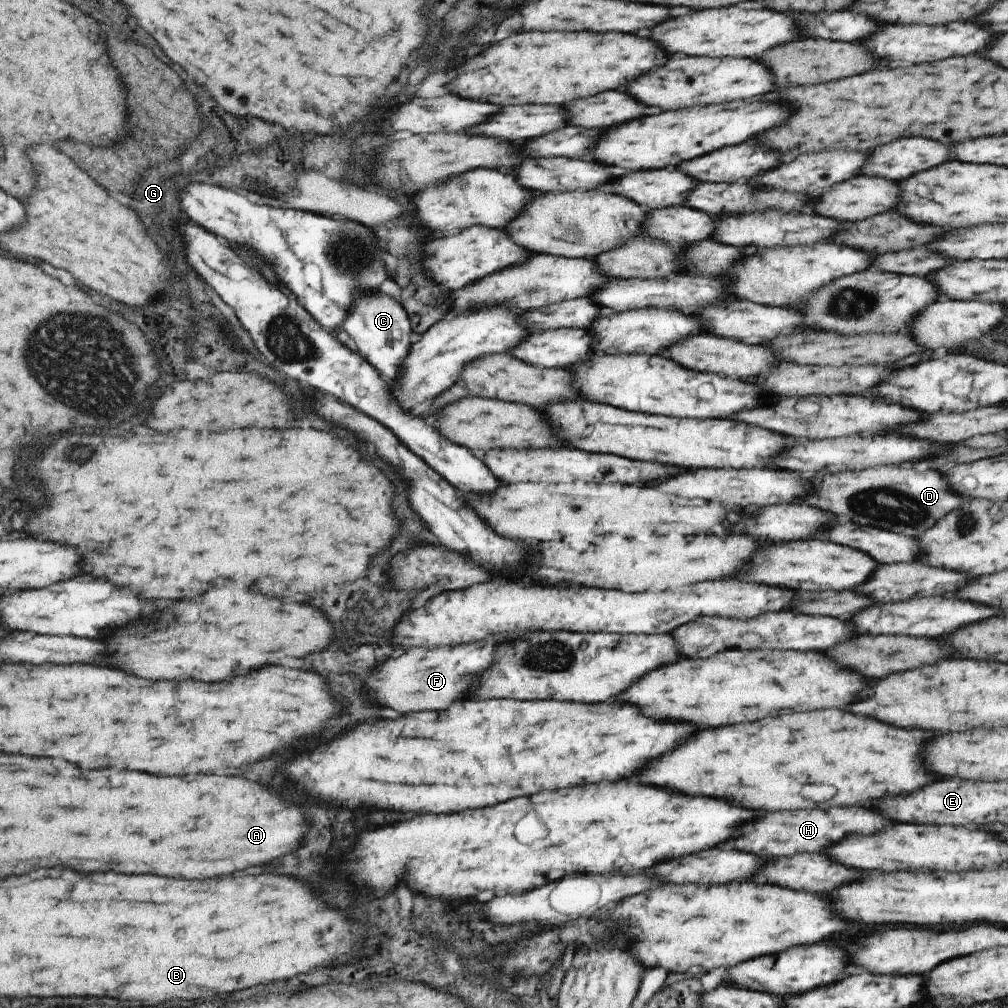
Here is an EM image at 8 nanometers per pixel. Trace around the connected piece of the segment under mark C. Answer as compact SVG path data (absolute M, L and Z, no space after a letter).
M379 291L364 294L371 296L361 298L359 295L353 302L346 320L342 323L343 332L357 354L374 370L378 370L379 374L389 380L395 380L403 360L406 360L409 353L409 346L414 342L411 340L413 336L409 336L411 334L409 320L405 316L405 310L389 296L383 296Z

